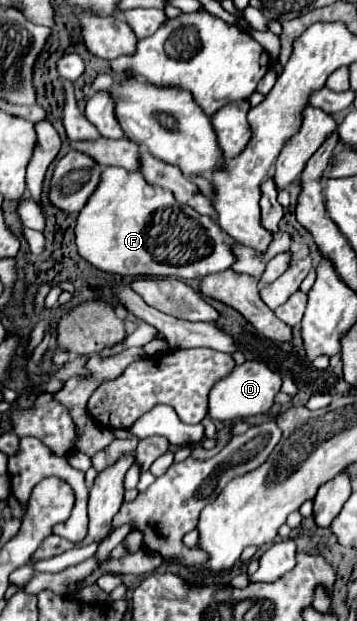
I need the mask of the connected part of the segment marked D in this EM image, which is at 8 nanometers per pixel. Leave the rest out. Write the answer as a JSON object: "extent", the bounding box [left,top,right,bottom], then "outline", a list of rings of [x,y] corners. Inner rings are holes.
{"extent":[209,360,281,422],"outline":[[[245,360],[243,364],[235,364],[228,376],[213,384],[209,392],[209,416],[213,420],[225,422],[269,412],[279,388],[281,388],[281,376],[278,371],[271,370],[267,364],[259,360]]]}

